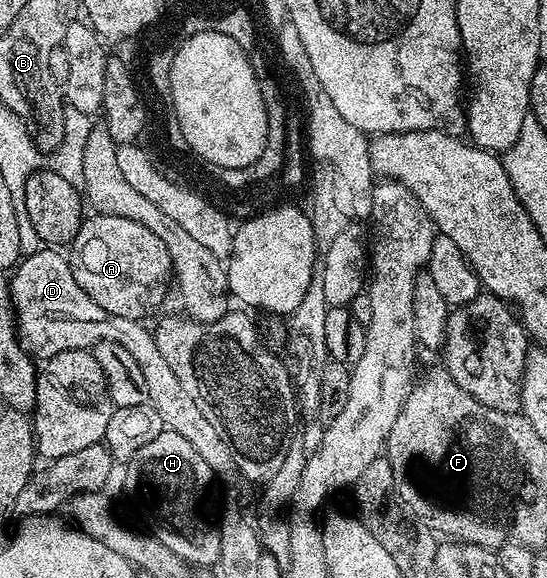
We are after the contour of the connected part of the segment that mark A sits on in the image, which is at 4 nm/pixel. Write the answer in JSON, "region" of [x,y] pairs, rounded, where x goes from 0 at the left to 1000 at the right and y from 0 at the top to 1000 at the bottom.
{"region":[[[166,369],[124,427],[132,476],[154,505],[210,547],[267,554],[314,502],[318,458],[300,415],[249,381]]]}

